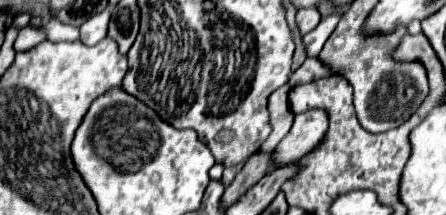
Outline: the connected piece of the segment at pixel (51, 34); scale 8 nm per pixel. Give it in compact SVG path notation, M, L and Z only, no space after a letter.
M54 18L44 26L44 34L46 34L46 40L50 40L50 42L74 42L74 40L78 40L78 28L60 24Z

